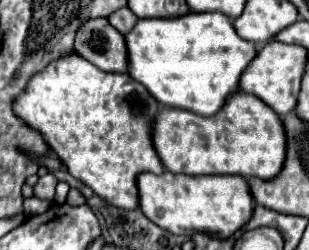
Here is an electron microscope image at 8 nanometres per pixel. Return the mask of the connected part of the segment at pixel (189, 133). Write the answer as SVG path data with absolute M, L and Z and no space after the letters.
M234 92L228 96L228 104L216 112L216 116L196 116L194 112L184 112L180 108L164 108L160 116L156 116L156 124L152 126L152 144L170 172L182 174L238 174L238 176L258 176L262 180L270 180L276 176L284 164L286 156L286 140L284 126L272 108L268 108L260 98L244 92Z

